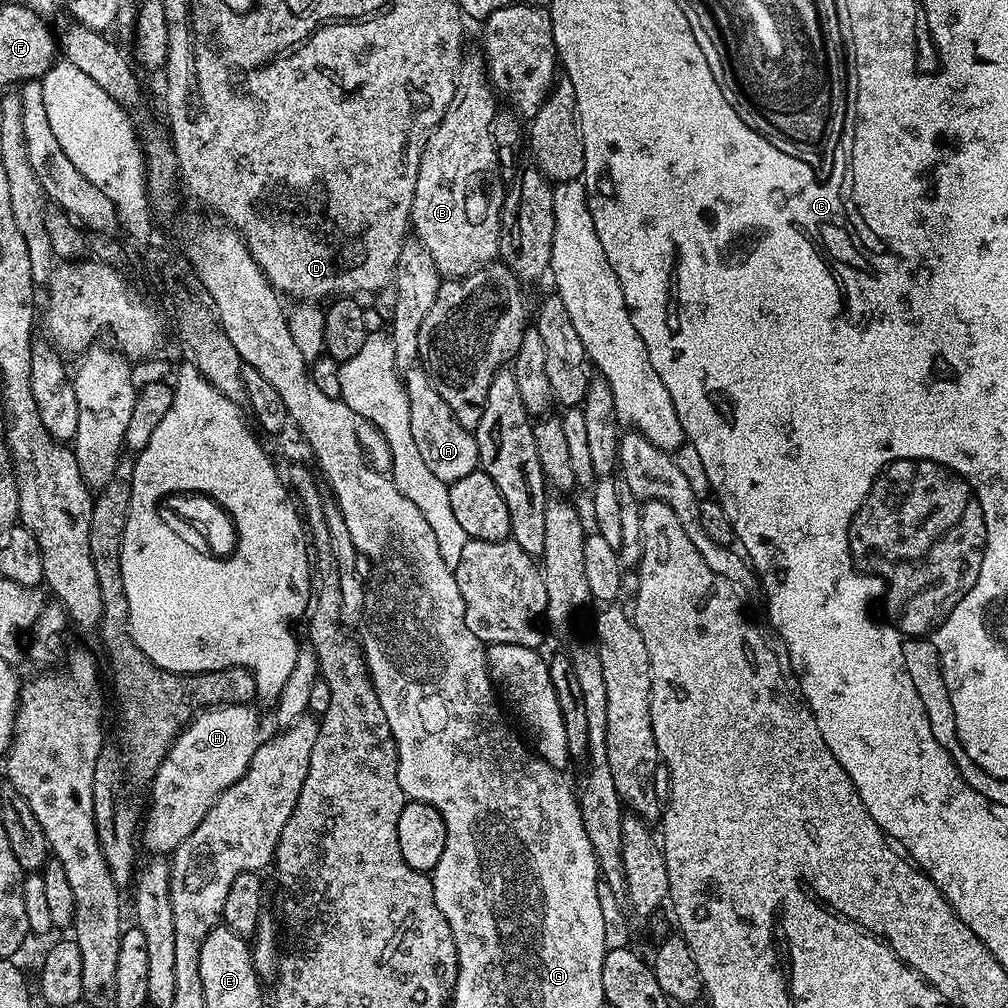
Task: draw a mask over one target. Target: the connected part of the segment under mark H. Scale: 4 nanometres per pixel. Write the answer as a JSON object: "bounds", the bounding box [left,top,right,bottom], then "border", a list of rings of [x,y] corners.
{"bounds":[142,704,262,854],"border":[[[227,704],[202,711],[188,723],[180,735],[170,746],[166,758],[158,766],[156,777],[152,780],[150,799],[146,804],[146,815],[142,820],[142,844],[152,851],[152,854],[171,854],[176,847],[194,830],[198,830],[198,822],[206,818],[210,806],[218,802],[218,798],[227,788],[234,786],[242,774],[250,766],[250,758],[254,758],[254,750],[262,742],[260,736],[260,716],[252,704]]]}

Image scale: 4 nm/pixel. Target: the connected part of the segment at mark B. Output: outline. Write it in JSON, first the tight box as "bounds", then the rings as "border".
{"bounds":[411,55,505,278],"border":[[[465,55],[460,62],[453,101],[439,126],[425,144],[418,166],[417,186],[411,213],[411,231],[427,250],[434,266],[444,278],[463,278],[491,265],[500,251],[500,208],[504,204],[505,185],[500,185],[502,169],[496,161],[496,143],[492,137],[492,123],[498,111],[498,97],[488,78],[488,65],[483,55]]]}

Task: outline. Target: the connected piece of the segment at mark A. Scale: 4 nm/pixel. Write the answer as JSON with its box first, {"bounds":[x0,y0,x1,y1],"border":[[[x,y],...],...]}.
{"bounds":[402,366,480,485],"border":[[[419,366],[407,369],[402,379],[410,402],[410,431],[414,433],[414,446],[418,446],[418,454],[422,454],[434,478],[442,478],[444,484],[450,485],[458,482],[458,478],[466,478],[466,474],[477,471],[480,459],[475,435],[462,427],[458,418],[454,418],[450,406],[442,402],[442,394],[434,390],[424,369]]]}

